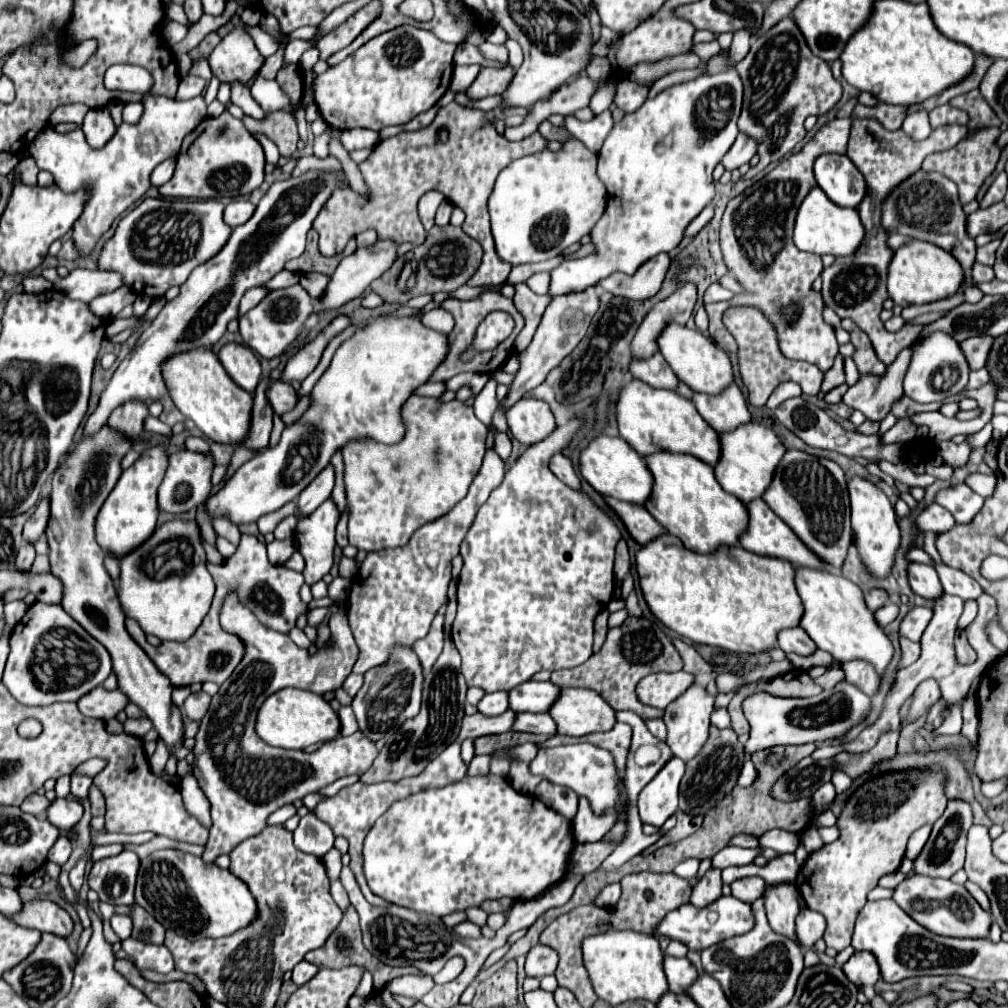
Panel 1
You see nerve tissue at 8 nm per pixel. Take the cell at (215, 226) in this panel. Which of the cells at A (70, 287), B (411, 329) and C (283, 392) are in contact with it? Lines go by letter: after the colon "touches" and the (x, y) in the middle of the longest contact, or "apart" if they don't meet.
A: touches (116, 272)
B: apart
C: apart

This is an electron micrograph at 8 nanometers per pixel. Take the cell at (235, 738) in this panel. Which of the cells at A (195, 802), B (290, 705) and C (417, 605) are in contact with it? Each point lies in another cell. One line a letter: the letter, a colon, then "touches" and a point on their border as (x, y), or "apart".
A: touches (203, 794)
B: touches (264, 701)
C: touches (354, 639)

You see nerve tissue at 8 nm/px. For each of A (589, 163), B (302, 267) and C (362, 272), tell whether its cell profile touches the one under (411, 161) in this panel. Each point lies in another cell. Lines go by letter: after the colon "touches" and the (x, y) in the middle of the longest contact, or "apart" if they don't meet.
A: touches (489, 212)
B: touches (320, 251)
C: touches (389, 238)

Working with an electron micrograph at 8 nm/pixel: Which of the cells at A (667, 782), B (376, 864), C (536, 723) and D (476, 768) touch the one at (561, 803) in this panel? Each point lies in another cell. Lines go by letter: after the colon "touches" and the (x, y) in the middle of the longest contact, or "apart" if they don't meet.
A: apart
B: touches (552, 807)
C: apart
D: apart

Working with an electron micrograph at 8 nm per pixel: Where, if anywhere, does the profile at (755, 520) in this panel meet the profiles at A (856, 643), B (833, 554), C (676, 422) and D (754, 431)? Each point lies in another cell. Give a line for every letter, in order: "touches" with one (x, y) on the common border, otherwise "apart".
A: touches (810, 567)
B: touches (793, 532)
C: apart
D: touches (752, 499)

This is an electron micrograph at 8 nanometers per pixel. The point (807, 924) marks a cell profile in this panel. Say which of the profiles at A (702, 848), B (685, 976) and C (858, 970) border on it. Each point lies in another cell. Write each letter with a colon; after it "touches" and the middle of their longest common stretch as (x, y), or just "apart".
A: apart
B: apart
C: apart

